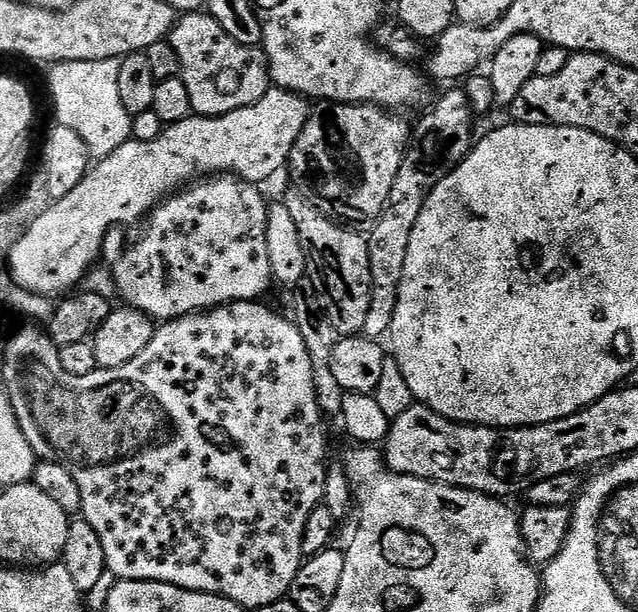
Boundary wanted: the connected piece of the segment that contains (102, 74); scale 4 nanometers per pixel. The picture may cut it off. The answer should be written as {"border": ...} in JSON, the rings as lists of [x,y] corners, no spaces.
{"border":[[[120,59],[89,60],[88,62],[56,62],[50,67],[47,86],[55,105],[54,121],[72,130],[85,144],[88,155],[98,160],[117,152],[121,144],[132,141],[132,115],[121,104],[117,93],[117,72]]]}

